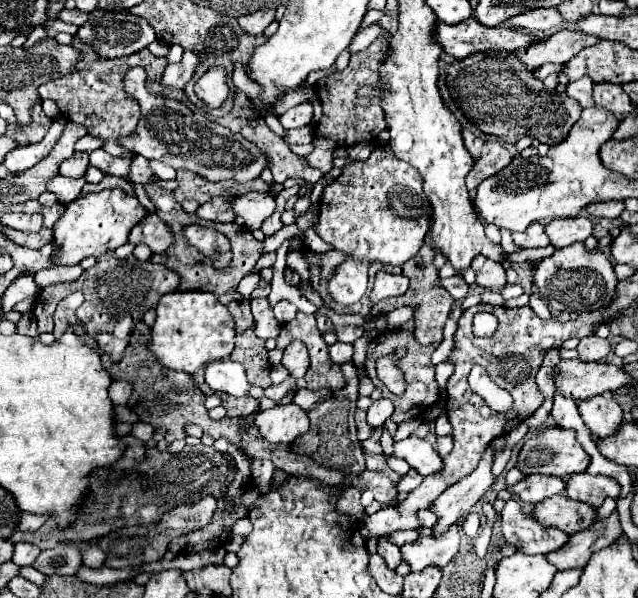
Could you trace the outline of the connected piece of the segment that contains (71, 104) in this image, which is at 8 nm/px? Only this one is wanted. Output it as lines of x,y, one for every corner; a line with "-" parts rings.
76,36
74,37
72,46
76,47
82,53
82,61
78,62
72,73
40,85
38,93
42,99
52,99
56,101
56,105
60,107
62,115
78,125
84,125
88,129
90,135
94,137
102,137
104,145
102,149
114,157
130,157
132,153
126,153
126,149
122,149
122,145
118,145
118,141
122,137
130,137
130,133
134,133
136,125
138,125
138,115
140,115
140,105
136,99
126,97
126,93
122,91
122,77
124,73
134,67
140,65
146,69
148,79
146,79
146,89
150,89
150,93
158,93
158,95
170,95
170,97
184,97
182,91
178,89
164,89
160,85
160,77
164,73
164,67
168,65
164,57
154,57
148,49
142,49
134,55
128,57
118,57
118,59
102,59
90,45
86,45

